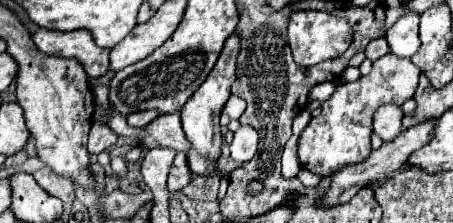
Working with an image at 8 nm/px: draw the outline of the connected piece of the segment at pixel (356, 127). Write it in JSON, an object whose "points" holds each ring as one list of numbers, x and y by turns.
{"points":[[388,53,374,61,372,73,368,77,338,85,332,97,322,103,322,113,318,117,312,117,308,127,300,135,298,159,302,167,320,177,328,177,344,165,364,161,370,155,372,113,384,103,402,105,406,99,412,99,418,87,418,77,420,69,416,69,410,59,394,57,392,53]]}

